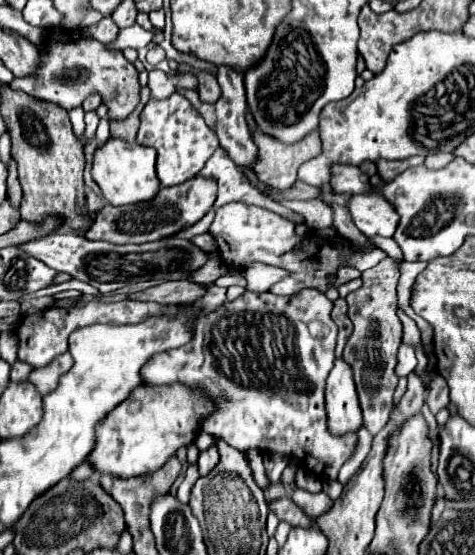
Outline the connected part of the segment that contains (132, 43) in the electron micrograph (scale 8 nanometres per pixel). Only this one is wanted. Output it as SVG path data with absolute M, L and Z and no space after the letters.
M132 25L132 27L120 29L118 37L116 37L112 43L108 43L106 47L108 47L108 49L118 49L118 51L124 51L126 47L130 47L130 49L136 49L136 51L138 51L138 49L146 47L146 45L152 41L154 33L158 33L158 29L146 31L146 29L142 29L140 25Z

